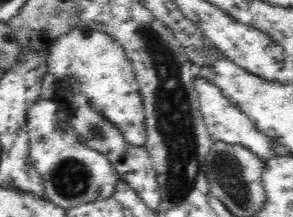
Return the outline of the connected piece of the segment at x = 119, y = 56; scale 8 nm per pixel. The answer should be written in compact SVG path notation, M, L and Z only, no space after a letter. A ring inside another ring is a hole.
M81 26L71 29L48 44L46 49L48 73L58 80L73 77L76 85L73 91L86 94L92 108L101 111L107 119L121 127L124 140L134 146L145 146L145 111L141 90L135 82L134 67L126 59L124 49L110 34L90 30Z

